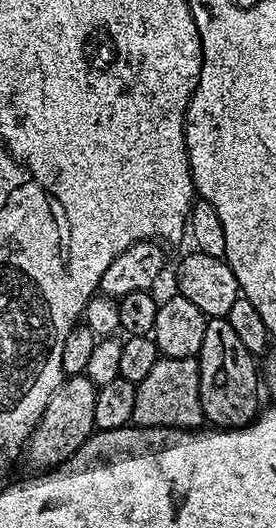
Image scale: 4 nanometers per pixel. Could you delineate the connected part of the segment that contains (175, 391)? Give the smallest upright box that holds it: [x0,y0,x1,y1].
[133,357,205,430]

